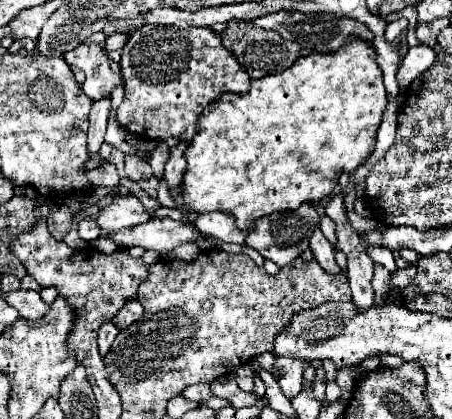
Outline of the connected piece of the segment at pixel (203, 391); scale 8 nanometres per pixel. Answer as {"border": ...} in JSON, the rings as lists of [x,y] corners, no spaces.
{"border":[[[200,382],[200,384],[188,386],[188,388],[182,392],[182,396],[188,398],[188,400],[194,400],[194,402],[206,402],[208,398],[212,398],[212,390],[210,390],[210,384]]]}

